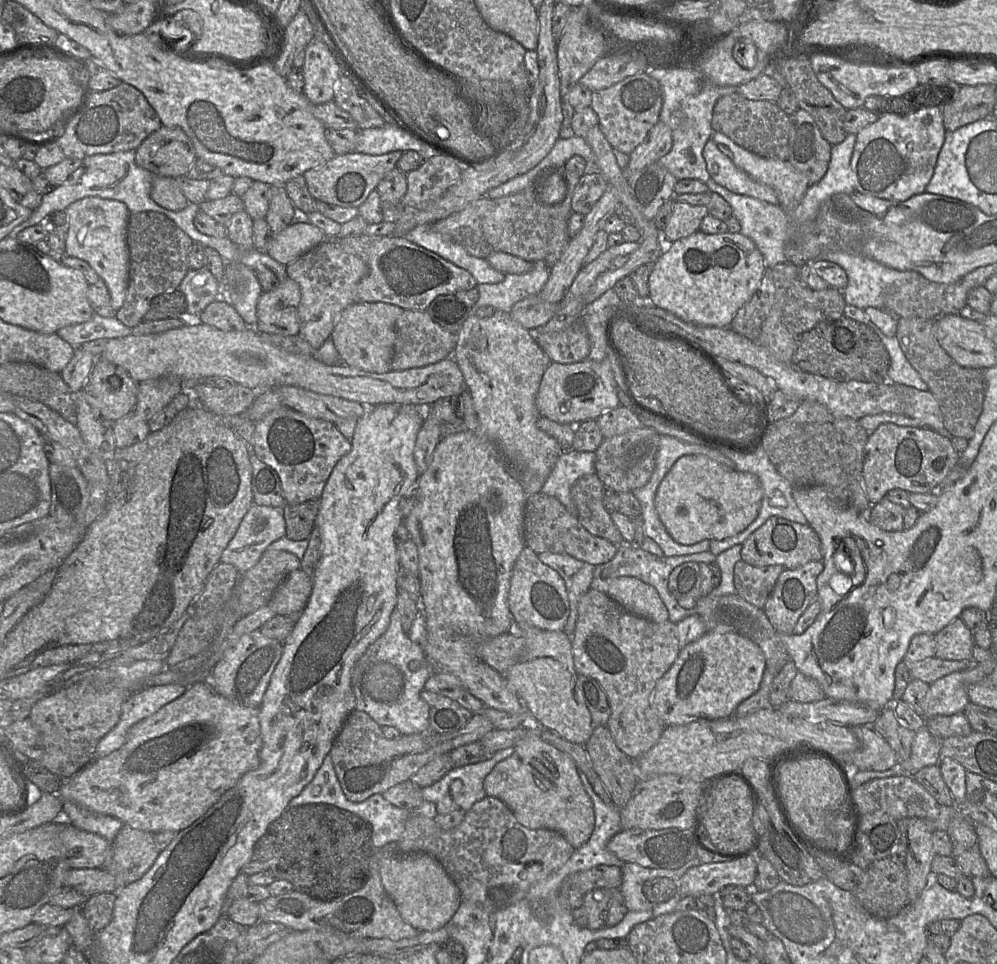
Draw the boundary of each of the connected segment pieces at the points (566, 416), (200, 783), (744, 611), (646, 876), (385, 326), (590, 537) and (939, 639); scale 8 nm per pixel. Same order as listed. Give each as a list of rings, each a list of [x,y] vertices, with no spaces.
[[[607,357],[601,362],[589,359],[574,364],[551,362],[542,377],[535,403],[541,417],[546,417],[560,424],[596,420],[603,413],[620,406],[618,386],[612,369],[612,362]]]
[[[208,681],[198,682],[187,687],[186,692],[178,699],[162,707],[154,715],[133,725],[125,744],[111,754],[96,760],[92,760],[70,779],[65,779],[57,793],[62,801],[73,802],[85,809],[98,814],[104,814],[118,818],[123,824],[132,828],[157,834],[161,831],[180,832],[191,826],[197,819],[204,815],[229,789],[234,787],[241,777],[260,765],[260,749],[262,738],[259,721],[259,708],[251,708],[235,703],[217,693]]]
[[[740,595],[702,596],[696,604],[696,614],[703,620],[707,633],[737,633],[755,642],[763,651],[766,668],[772,674],[778,674],[791,657],[779,638],[779,632],[773,627],[763,609],[747,602]]]
[[[696,856],[678,869],[645,868],[636,863],[625,863],[622,866],[622,883],[619,888],[628,911],[652,911],[653,904],[643,893],[643,884],[653,878],[669,878],[678,883],[686,872],[701,865]]]
[[[383,302],[353,303],[346,307],[341,312],[330,336],[343,363],[378,374],[392,370],[396,321],[402,312],[403,309],[399,306]]]
[[[542,492],[529,495],[524,510],[524,539],[536,554],[543,552],[566,553],[594,566],[606,563],[615,556],[618,546],[611,541],[595,536],[579,522],[555,497]]]
[[[960,617],[934,635],[935,656],[944,660],[972,662],[974,634]]]

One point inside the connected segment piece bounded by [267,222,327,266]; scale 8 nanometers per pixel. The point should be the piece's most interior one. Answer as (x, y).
(296, 239)

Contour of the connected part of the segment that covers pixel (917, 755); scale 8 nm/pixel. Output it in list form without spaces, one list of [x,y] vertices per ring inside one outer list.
[[[925,725],[915,733],[908,762],[898,768],[913,776],[926,766],[938,765],[942,743],[943,740],[932,735]]]

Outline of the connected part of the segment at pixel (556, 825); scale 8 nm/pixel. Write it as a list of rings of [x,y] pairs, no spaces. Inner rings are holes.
[[[529,734],[514,746],[514,753],[497,763],[485,777],[486,796],[505,803],[516,820],[529,829],[548,829],[561,834],[578,849],[594,830],[594,809],[578,776],[574,761],[565,753],[548,744],[541,734]]]

